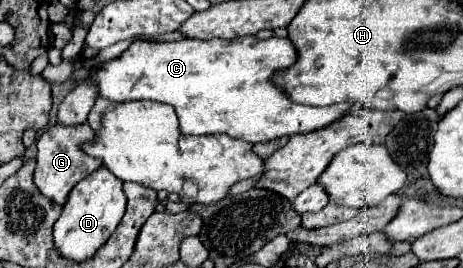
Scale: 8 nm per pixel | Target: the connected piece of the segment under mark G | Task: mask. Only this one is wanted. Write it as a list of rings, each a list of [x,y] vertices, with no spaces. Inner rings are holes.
[[[54,124],[50,128],[46,128],[36,146],[38,146],[38,156],[36,156],[36,170],[34,170],[34,184],[40,190],[42,196],[46,196],[48,200],[56,202],[56,204],[64,204],[70,190],[76,186],[76,182],[80,182],[84,178],[84,172],[90,174],[96,168],[102,166],[102,162],[98,158],[92,158],[88,154],[84,154],[84,150],[80,148],[82,142],[88,142],[94,136],[92,128],[88,124],[80,124],[80,126],[64,126],[64,124]]]

